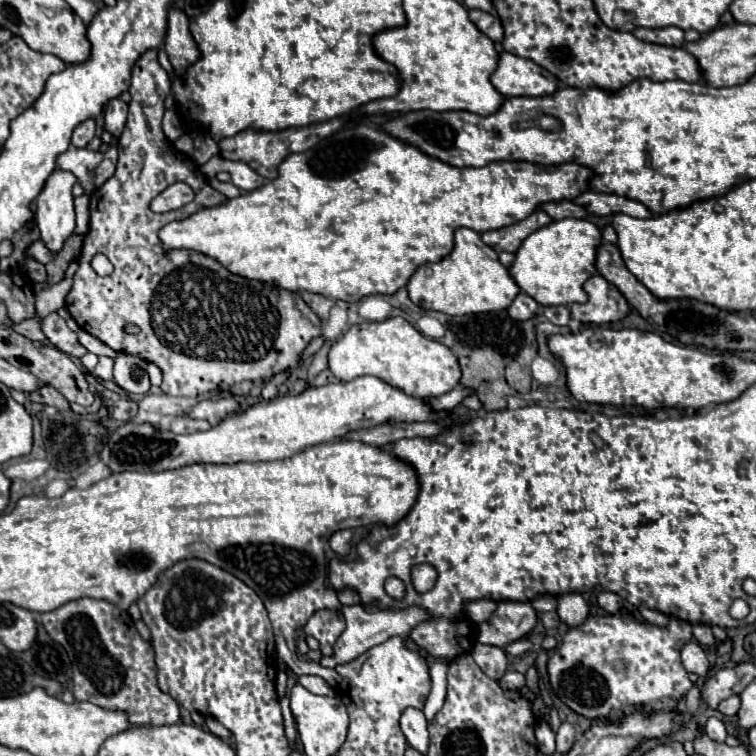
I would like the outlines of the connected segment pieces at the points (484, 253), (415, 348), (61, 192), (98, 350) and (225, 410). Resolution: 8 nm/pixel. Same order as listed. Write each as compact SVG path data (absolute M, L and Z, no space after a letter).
M457 228L451 254L447 254L439 262L421 264L409 278L407 292L411 302L425 310L463 316L509 308L511 300L515 300L515 296L519 294L519 286L509 276L507 268L499 262L497 252L491 246L483 244L479 232Z
M395 316L383 322L361 322L351 326L329 350L329 370L337 380L349 382L359 376L375 376L393 388L415 398L441 396L459 386L461 370L453 352L423 336L405 318Z
M55 170L37 196L35 222L41 230L41 240L51 254L59 254L65 240L75 232L75 206L71 194L75 182L71 172Z
M79 330L79 332L77 332L77 336L79 336L79 344L81 344L83 348L87 348L89 352L93 352L93 354L97 354L97 356L111 356L111 358L115 358L115 356L117 356L117 352L115 352L115 350L107 348L101 340L97 340L95 336L91 336L89 332Z
M233 396L223 397L219 400L203 400L191 410L193 418L205 418L213 426L223 420L223 416L233 414L237 410L237 401Z

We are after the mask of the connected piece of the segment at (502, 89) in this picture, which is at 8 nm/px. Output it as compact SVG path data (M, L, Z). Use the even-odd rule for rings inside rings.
M501 52L491 84L503 96L543 96L557 90L557 78L533 60Z

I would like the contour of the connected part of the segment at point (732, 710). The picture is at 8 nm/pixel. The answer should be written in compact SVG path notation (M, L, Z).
M729 696L725 700L719 702L717 710L723 714L723 716L735 716L737 710L739 710L739 696Z

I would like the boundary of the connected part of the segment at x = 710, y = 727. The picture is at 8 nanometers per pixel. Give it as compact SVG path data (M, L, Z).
M709 718L705 724L705 734L715 740L715 742L725 742L727 732L725 732L725 724L719 718Z

